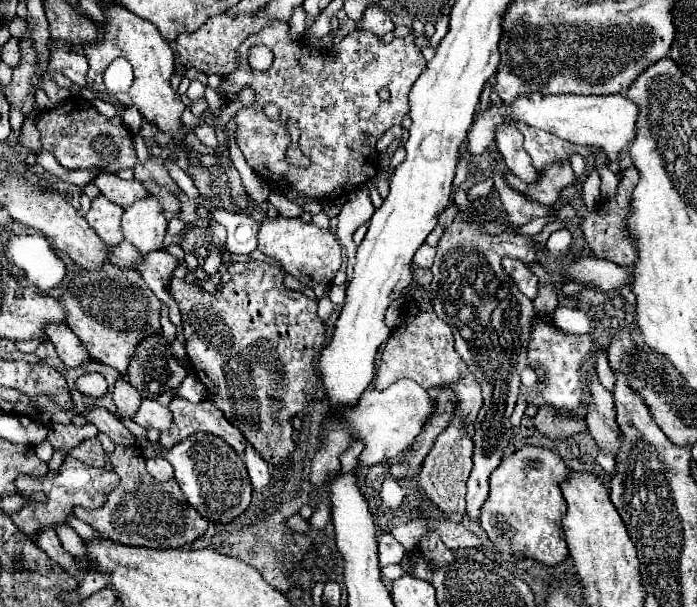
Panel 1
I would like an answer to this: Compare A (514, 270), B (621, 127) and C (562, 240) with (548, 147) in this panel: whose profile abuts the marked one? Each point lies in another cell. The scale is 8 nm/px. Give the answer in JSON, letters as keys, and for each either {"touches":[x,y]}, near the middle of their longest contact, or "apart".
{"A":"apart","B":{"touches":[553,134]},"C":"apart"}

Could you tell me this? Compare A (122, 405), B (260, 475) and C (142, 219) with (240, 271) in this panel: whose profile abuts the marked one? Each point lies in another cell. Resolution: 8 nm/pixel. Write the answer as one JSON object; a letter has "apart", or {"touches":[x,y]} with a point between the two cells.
{"A":"apart","B":{"touches":[258,452]},"C":"apart"}

